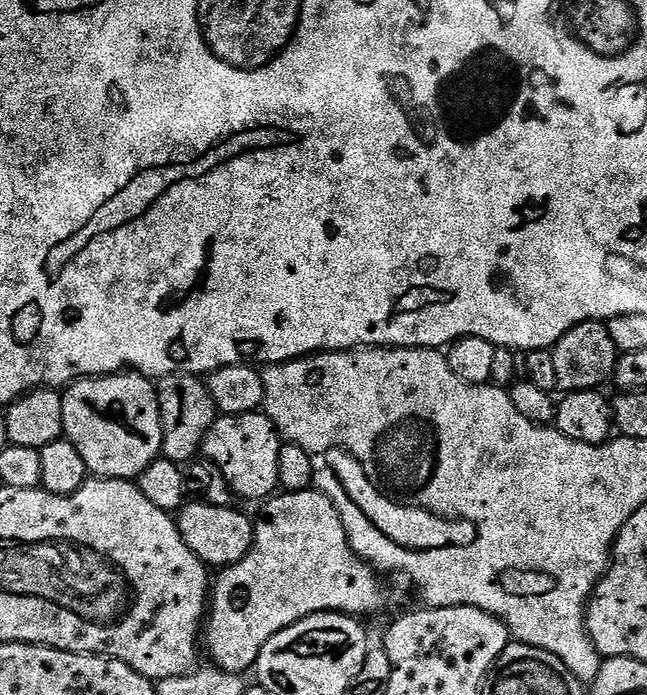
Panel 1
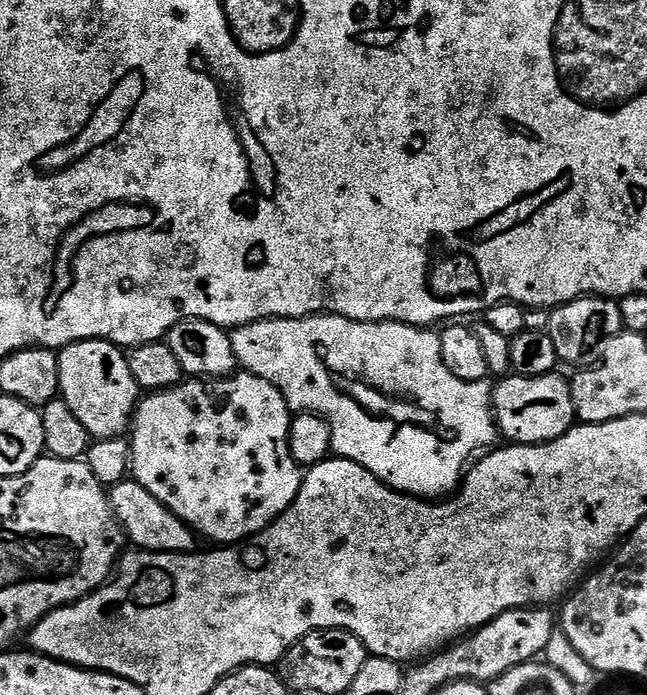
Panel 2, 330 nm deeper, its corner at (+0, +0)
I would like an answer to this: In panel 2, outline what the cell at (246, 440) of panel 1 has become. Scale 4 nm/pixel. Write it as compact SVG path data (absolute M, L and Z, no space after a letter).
M243 370L237 371L230 376L219 378L188 378L178 386L167 388L161 392L154 392L145 395L140 403L136 405L136 415L132 421L130 429L130 439L132 441L132 466L130 469L131 479L137 480L162 506L166 506L182 522L186 522L192 531L204 536L208 540L213 540L216 546L231 546L238 544L242 540L248 540L252 536L257 536L264 528L268 528L286 511L290 502L300 489L302 479L302 469L294 462L290 454L290 426L294 413L288 407L286 398L270 382L258 378L254 374Z

